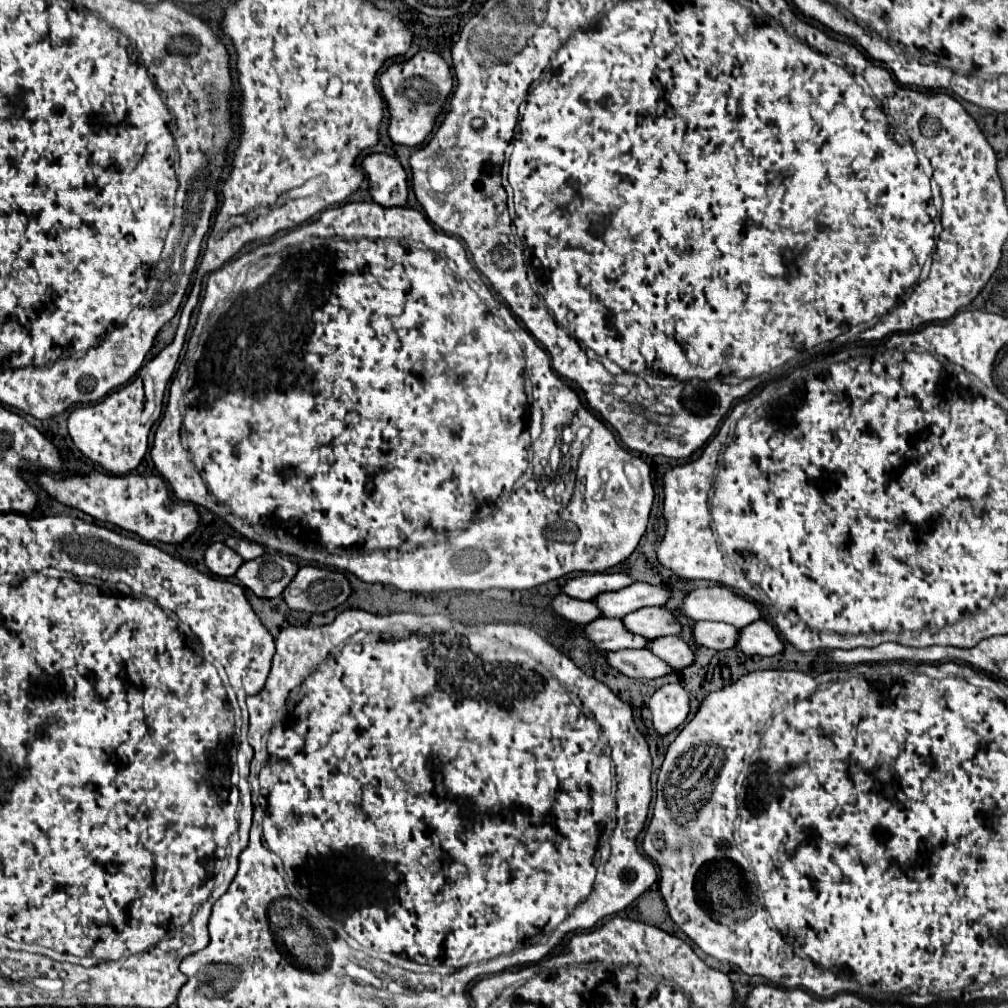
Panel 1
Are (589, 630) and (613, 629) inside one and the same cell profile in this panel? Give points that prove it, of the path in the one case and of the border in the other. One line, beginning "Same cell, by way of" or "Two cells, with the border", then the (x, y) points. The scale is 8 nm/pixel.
Same cell, by way of (607, 626)

